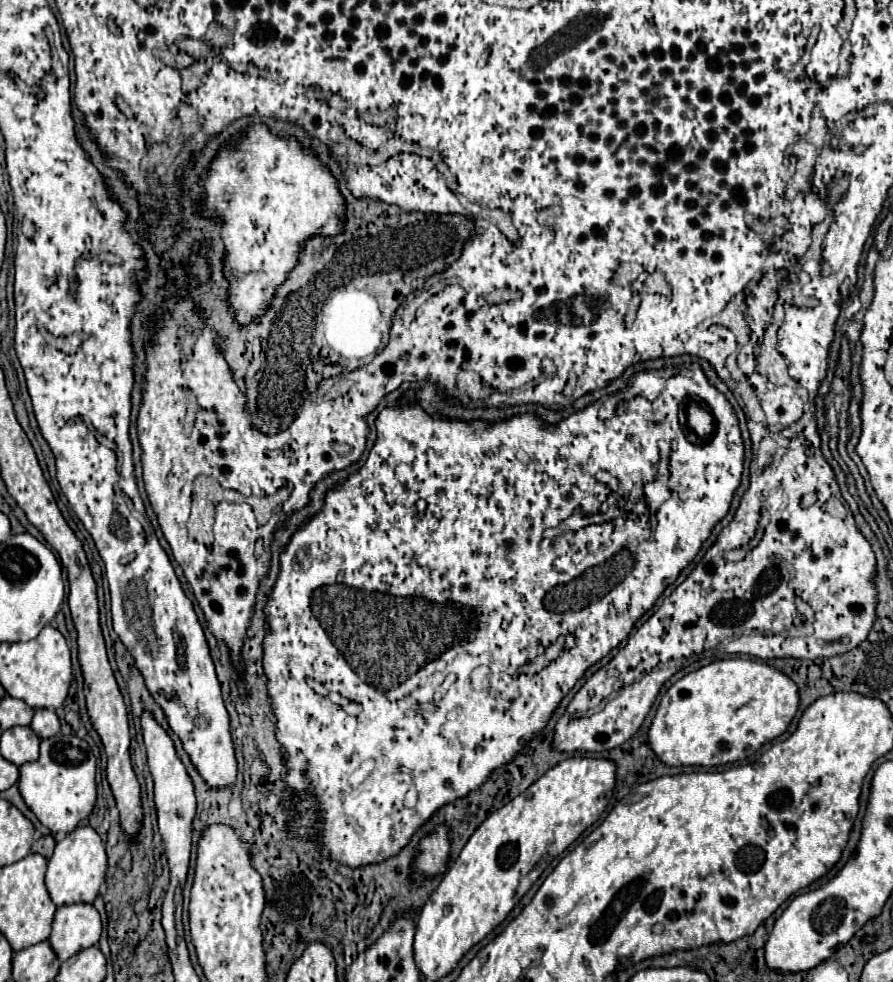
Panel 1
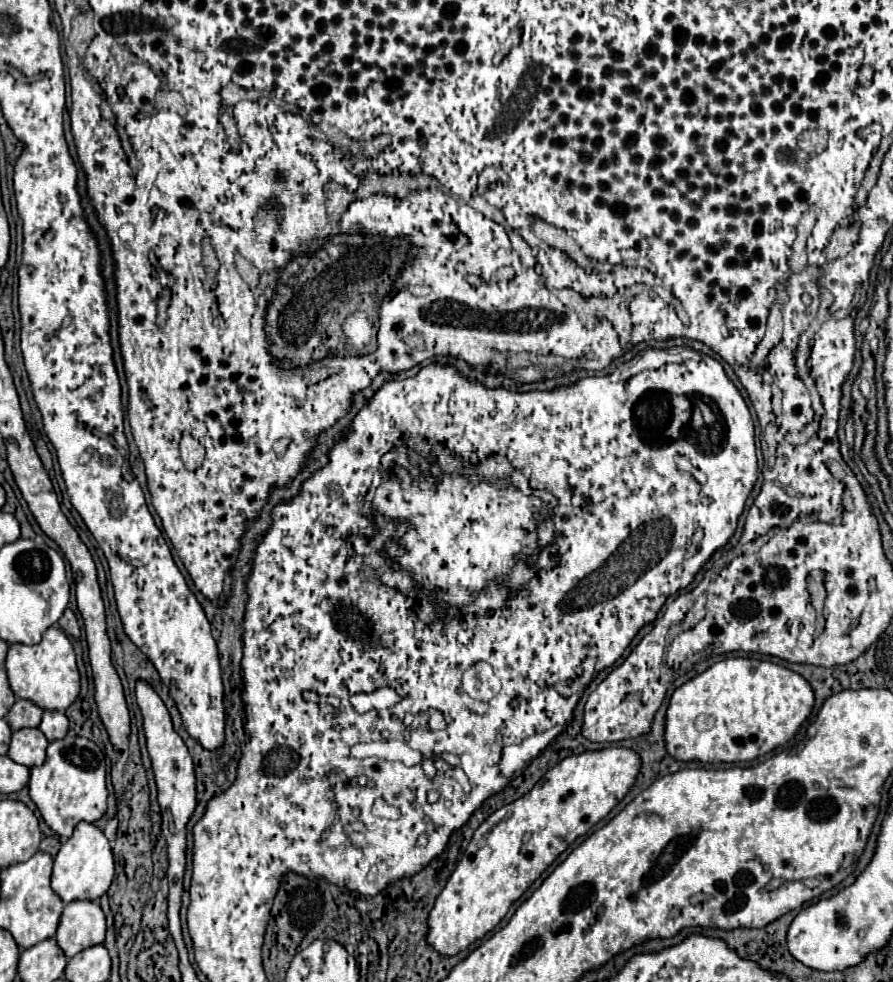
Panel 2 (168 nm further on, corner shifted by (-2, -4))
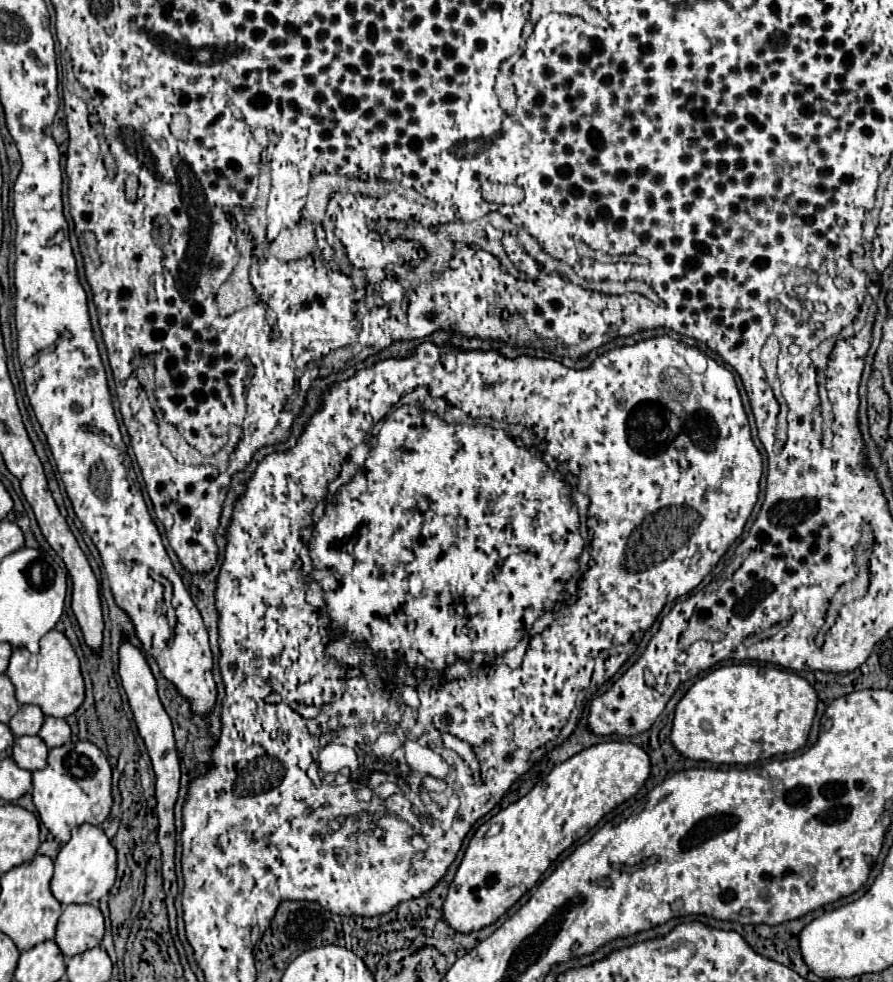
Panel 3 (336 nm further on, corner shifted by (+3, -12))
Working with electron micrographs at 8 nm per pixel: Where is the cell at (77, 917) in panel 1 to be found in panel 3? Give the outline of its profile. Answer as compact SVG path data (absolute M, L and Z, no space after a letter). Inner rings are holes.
M69 905L57 923L55 943L65 957L83 953L101 943L105 923L99 907L95 905Z

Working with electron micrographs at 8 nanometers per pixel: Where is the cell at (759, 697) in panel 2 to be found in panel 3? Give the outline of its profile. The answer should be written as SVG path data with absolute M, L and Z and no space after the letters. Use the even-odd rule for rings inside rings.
M723 665L701 677L675 709L671 741L675 749L695 761L711 763L755 763L779 753L793 753L807 743L817 711L815 689L797 673L765 669L759 665Z

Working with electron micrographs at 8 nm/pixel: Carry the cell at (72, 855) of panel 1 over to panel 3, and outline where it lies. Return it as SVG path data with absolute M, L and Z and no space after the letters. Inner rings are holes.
M83 823L81 827L73 829L71 841L61 847L57 859L55 859L55 875L51 879L51 891L59 903L71 905L71 903L89 903L97 905L103 895L109 893L109 889L115 883L115 871L117 871L117 851L103 833L101 827L95 827L91 823Z

